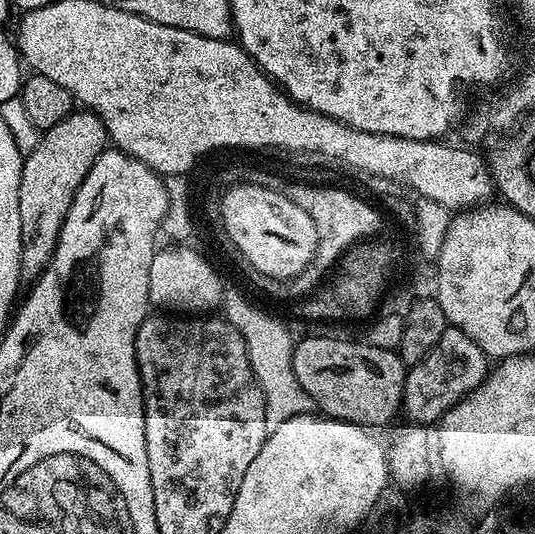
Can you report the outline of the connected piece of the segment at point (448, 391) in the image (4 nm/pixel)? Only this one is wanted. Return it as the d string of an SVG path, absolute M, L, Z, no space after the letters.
M451 326L438 338L438 342L419 362L407 369L404 378L403 415L408 415L413 425L435 425L448 409L453 408L463 396L468 395L484 381L490 371L489 357L462 330Z

